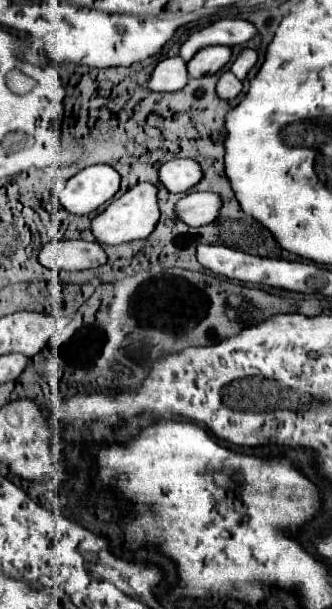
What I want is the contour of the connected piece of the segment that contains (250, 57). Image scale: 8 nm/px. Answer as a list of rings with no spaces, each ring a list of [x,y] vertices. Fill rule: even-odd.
[[[243,48],[243,50],[239,52],[239,56],[235,58],[235,62],[231,64],[231,72],[233,72],[239,80],[243,80],[243,78],[247,76],[247,72],[253,68],[255,62],[257,62],[257,52],[251,50],[251,48]]]

